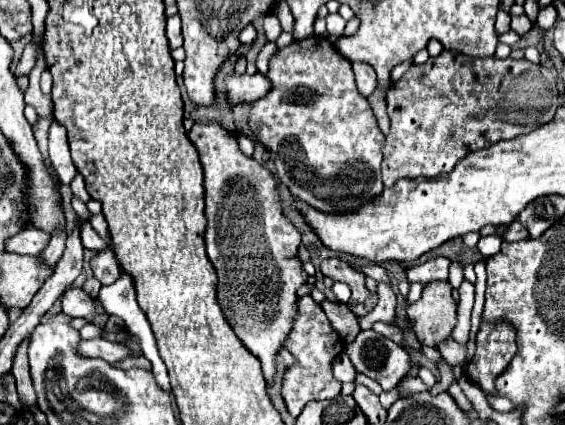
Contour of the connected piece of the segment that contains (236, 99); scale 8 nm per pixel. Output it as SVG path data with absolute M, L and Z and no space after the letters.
M229 73L225 77L225 91L227 91L227 101L231 105L241 105L241 103L251 103L255 99L261 99L269 91L269 79L261 73L255 75L237 75Z

